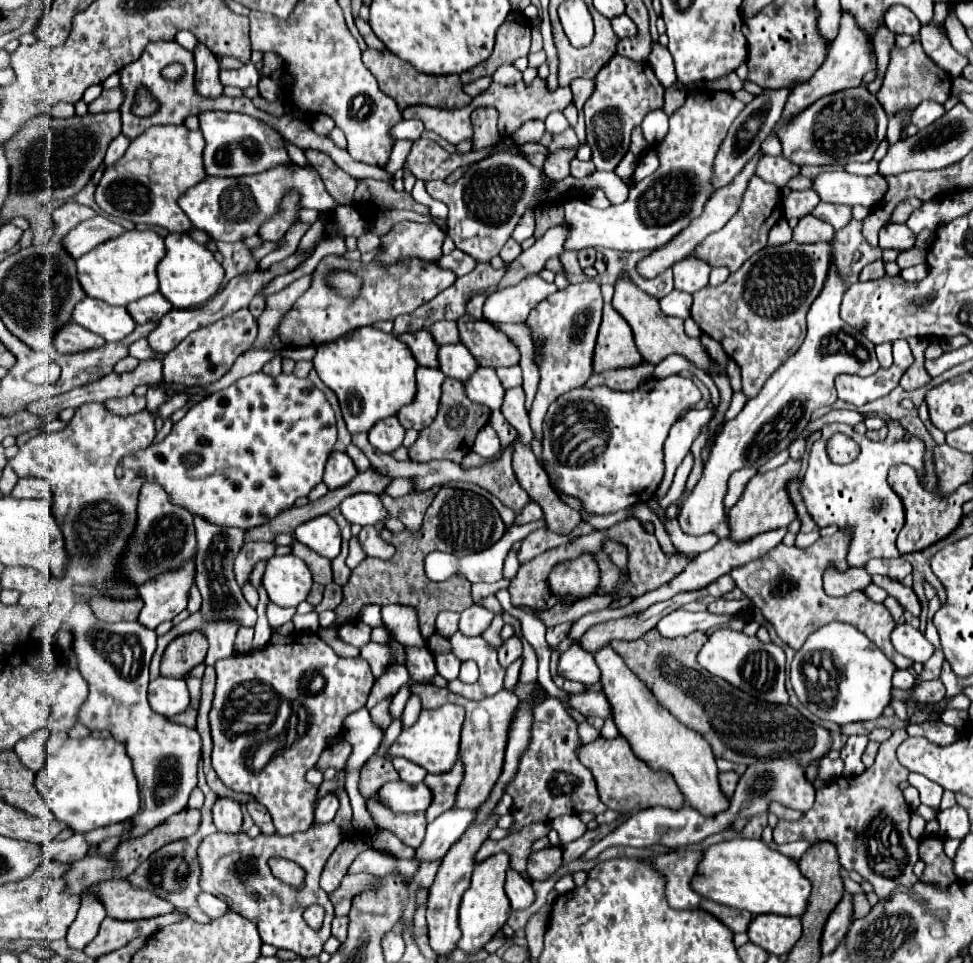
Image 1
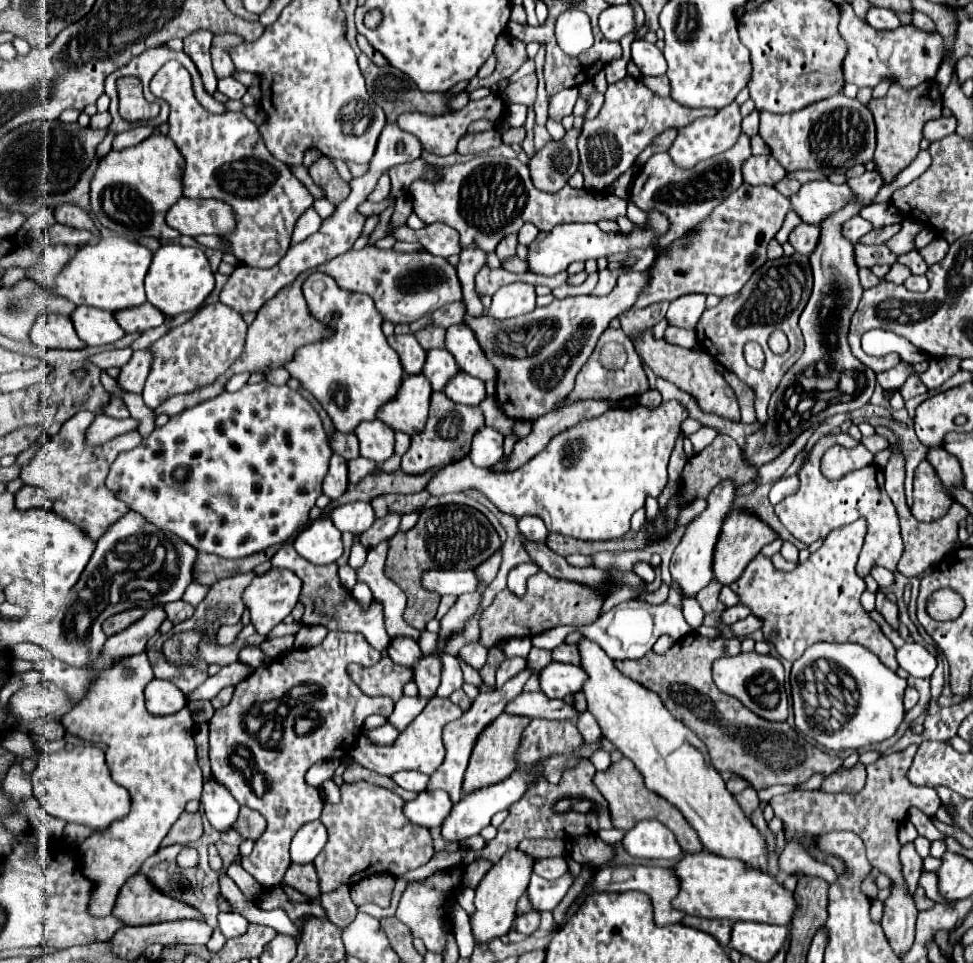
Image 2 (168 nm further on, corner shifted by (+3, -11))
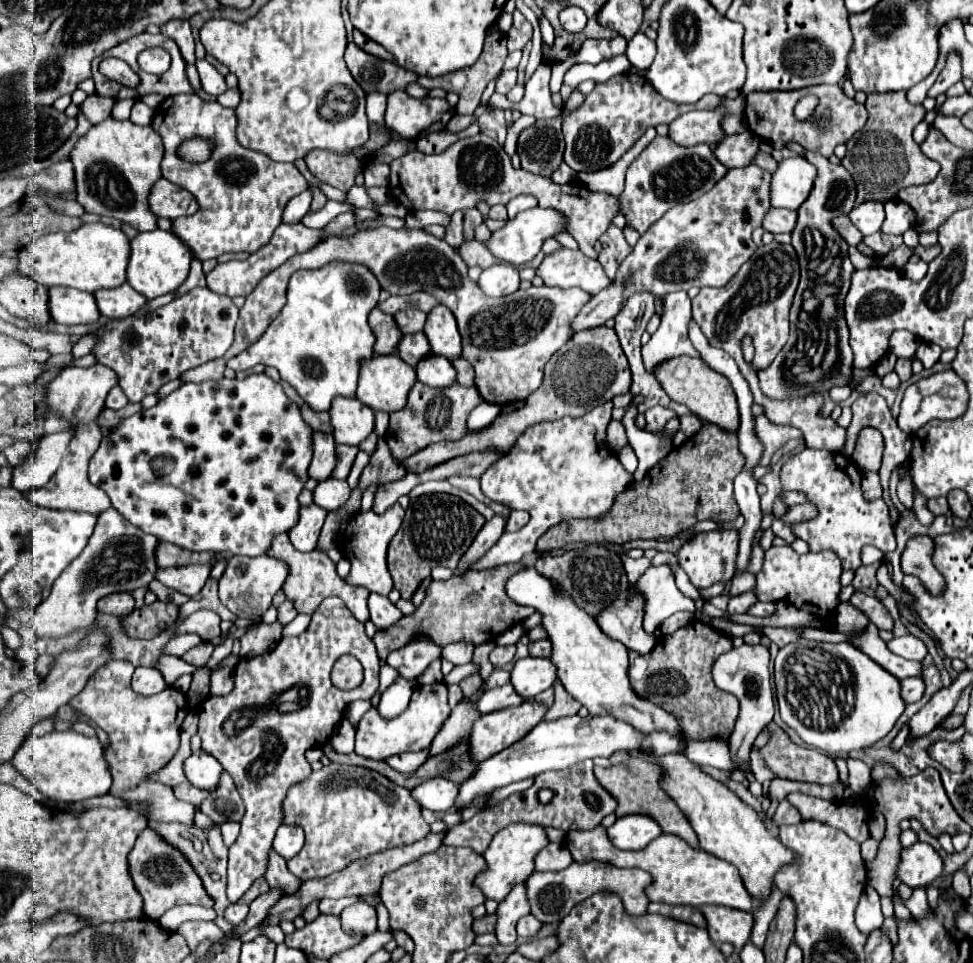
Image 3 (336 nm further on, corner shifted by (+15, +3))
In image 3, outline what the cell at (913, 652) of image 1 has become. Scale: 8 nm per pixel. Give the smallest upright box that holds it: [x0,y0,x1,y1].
[887,635,927,661]

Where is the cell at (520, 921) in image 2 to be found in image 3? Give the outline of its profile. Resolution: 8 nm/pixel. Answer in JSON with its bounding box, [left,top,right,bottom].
[517,915,543,939]

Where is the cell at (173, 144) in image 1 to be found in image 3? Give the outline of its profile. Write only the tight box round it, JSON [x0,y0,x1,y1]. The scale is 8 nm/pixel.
[69,119,163,231]

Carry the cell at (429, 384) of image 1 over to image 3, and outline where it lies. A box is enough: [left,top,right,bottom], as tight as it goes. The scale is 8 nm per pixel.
[357,355,417,413]

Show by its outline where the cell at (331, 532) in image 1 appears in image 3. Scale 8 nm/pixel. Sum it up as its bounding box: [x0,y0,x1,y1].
[289,503,327,551]

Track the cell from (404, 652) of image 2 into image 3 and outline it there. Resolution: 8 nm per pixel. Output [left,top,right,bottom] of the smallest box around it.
[369,593,401,629]

